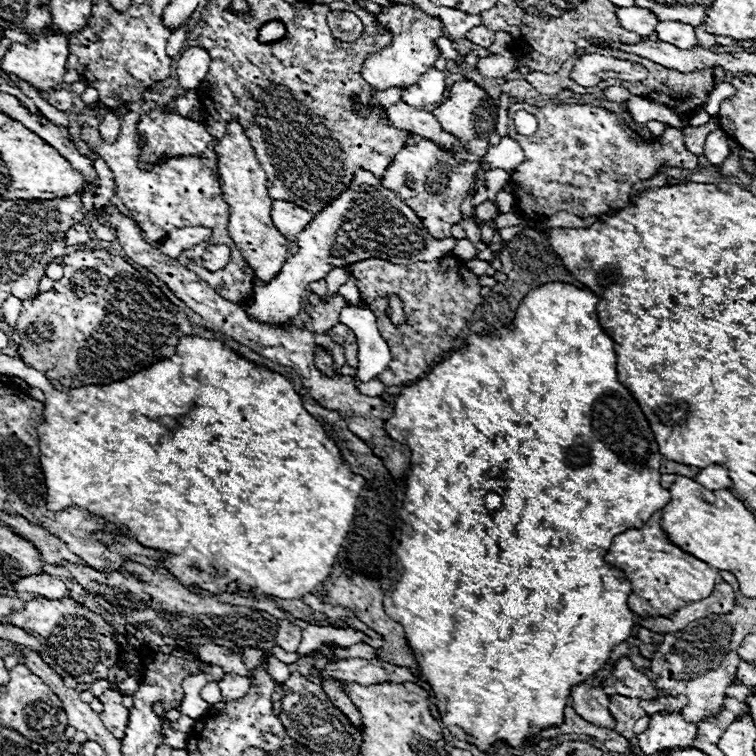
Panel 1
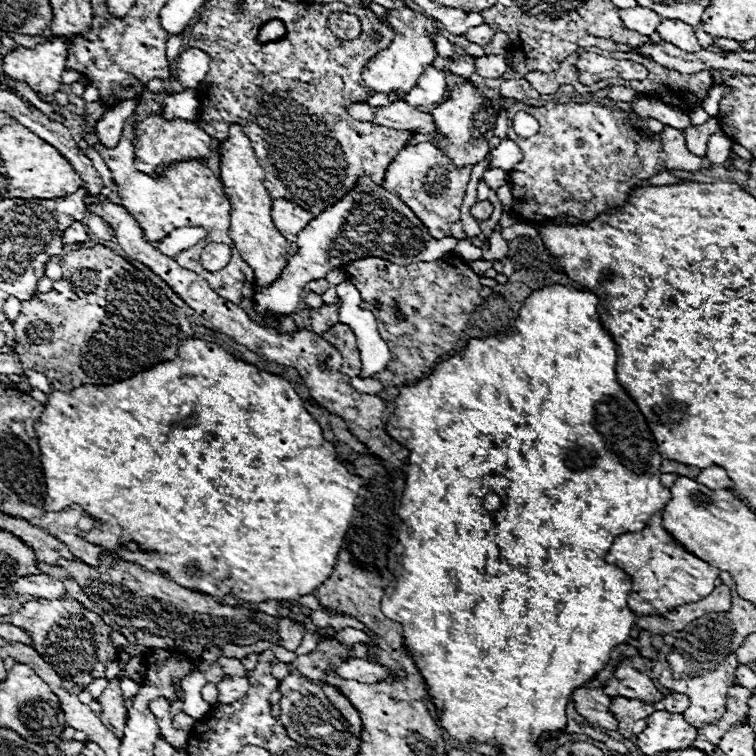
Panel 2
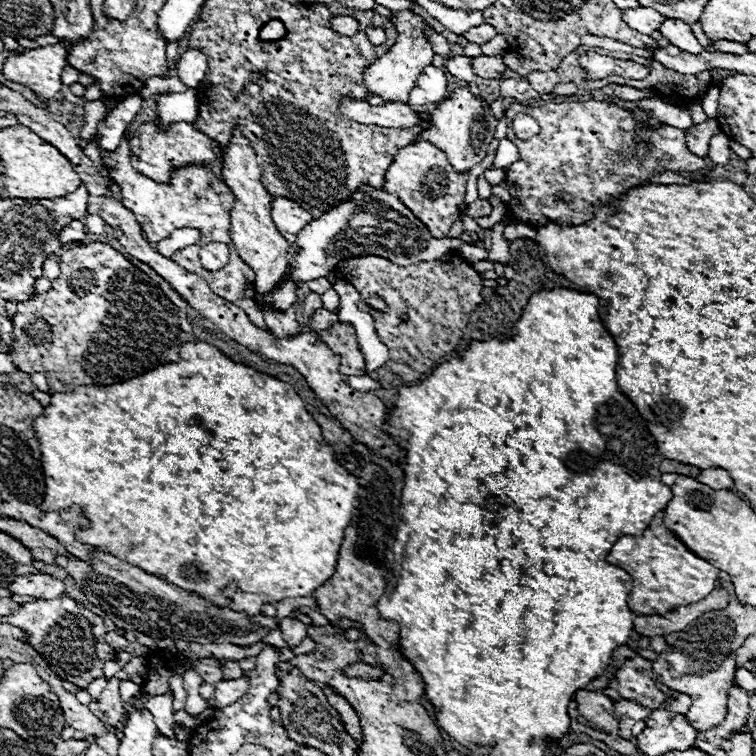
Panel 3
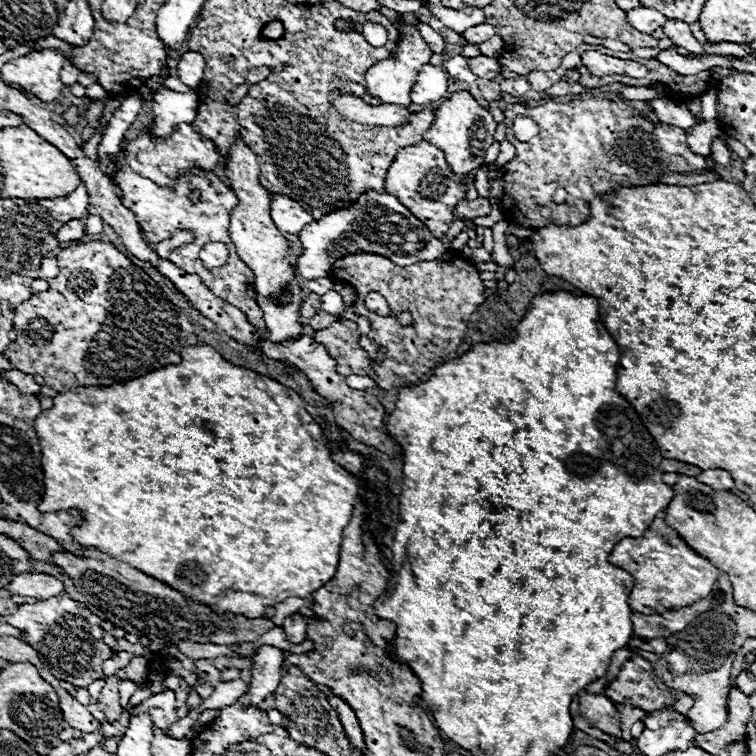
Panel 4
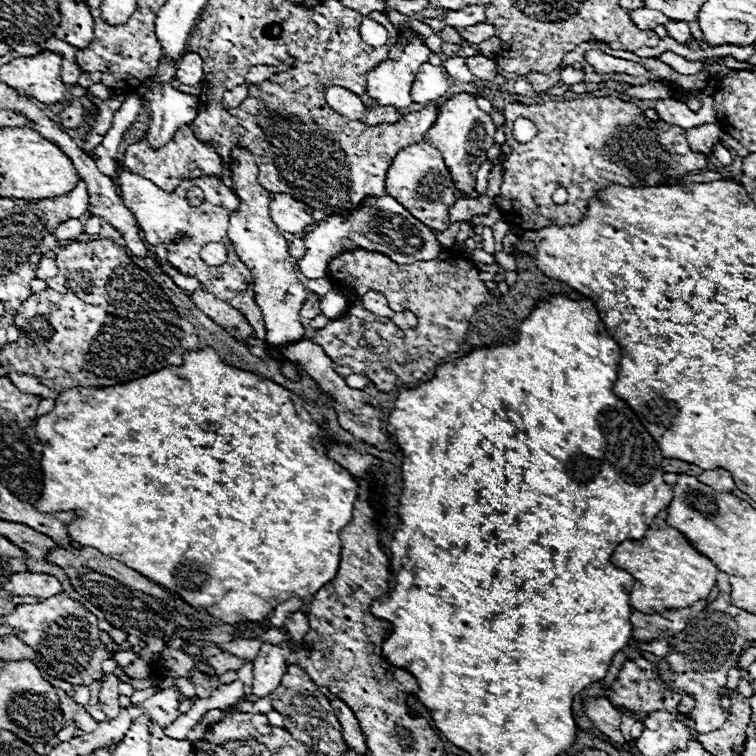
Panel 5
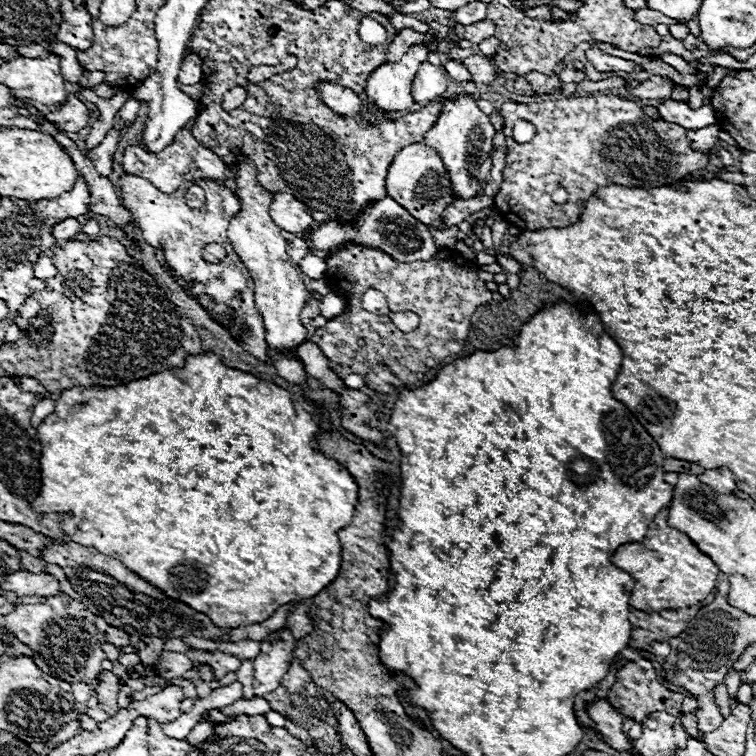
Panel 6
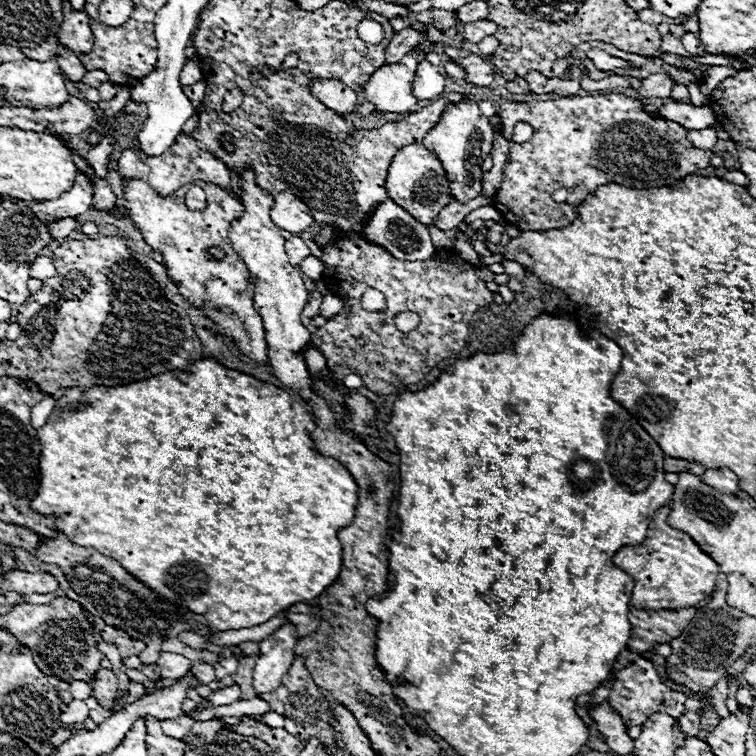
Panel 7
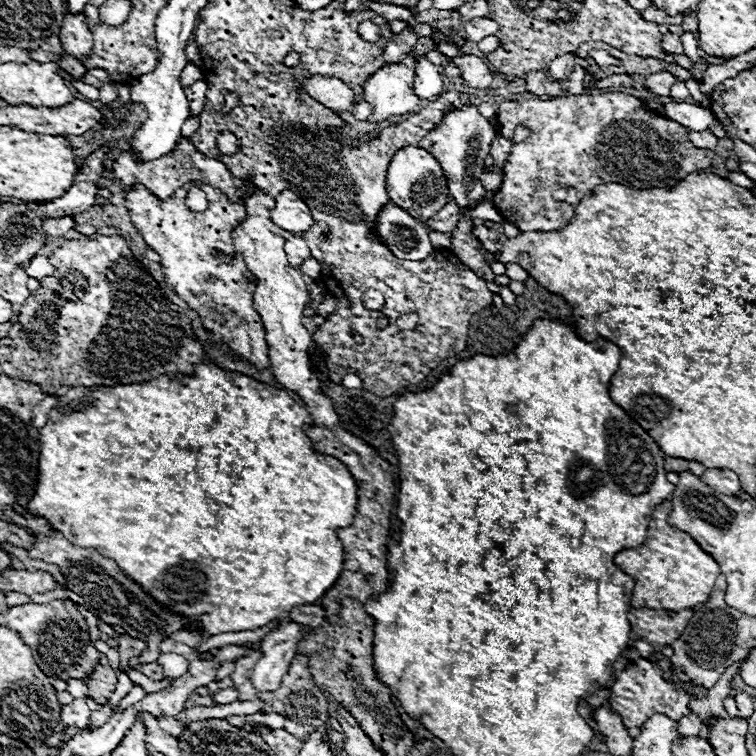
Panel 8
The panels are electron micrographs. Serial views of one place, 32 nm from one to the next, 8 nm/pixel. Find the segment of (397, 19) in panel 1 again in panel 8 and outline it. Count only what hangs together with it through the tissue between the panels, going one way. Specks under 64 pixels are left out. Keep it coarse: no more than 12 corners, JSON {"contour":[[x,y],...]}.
{"contour":[[414,58],[388,64],[364,82],[370,122],[416,114]]}

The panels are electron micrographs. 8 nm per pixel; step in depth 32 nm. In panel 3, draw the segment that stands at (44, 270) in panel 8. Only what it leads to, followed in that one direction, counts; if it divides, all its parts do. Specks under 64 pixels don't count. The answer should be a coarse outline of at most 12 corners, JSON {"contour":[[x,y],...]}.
{"contour":[[52,258],[42,264],[42,276],[48,280],[60,276],[60,266]]}

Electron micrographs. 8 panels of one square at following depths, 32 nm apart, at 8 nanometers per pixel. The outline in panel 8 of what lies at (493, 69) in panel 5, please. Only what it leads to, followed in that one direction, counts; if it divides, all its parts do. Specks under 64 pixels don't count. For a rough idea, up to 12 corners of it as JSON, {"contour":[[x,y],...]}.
{"contour":[[472,54],[450,58],[468,88],[492,84],[492,70]]}

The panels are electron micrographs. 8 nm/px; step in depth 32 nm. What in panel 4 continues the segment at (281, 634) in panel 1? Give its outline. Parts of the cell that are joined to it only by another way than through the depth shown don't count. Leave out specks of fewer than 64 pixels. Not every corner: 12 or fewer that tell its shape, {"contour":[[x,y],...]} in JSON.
{"contour":[[290,614],[282,624],[286,640],[300,644],[304,640],[306,620],[302,614]]}

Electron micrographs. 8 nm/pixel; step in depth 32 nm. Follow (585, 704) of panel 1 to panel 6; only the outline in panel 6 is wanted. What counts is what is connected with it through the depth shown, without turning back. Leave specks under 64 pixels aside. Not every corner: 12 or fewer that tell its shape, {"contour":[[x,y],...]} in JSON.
{"contour":[[608,700],[590,702],[588,716],[606,744],[616,752],[632,752],[622,732],[622,716]]}

